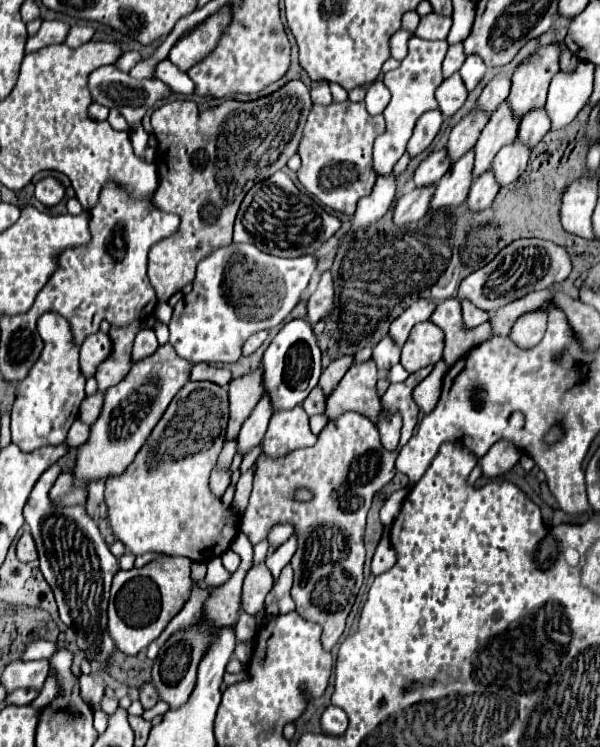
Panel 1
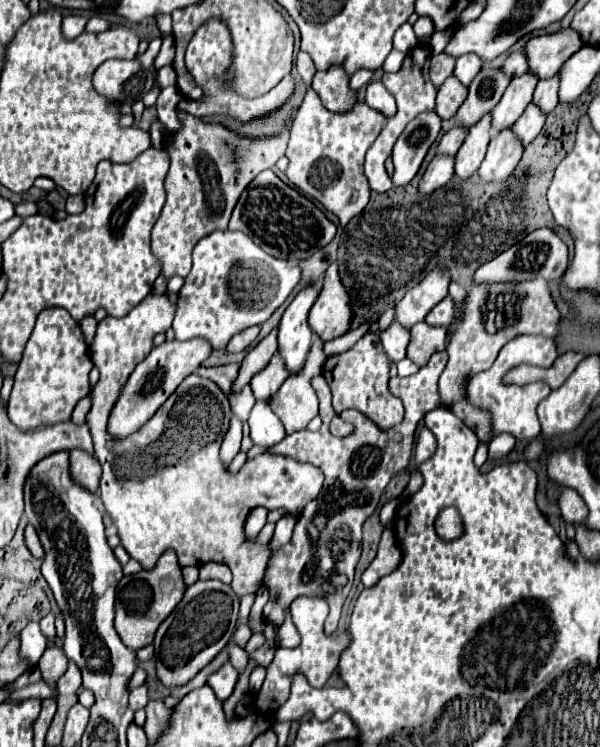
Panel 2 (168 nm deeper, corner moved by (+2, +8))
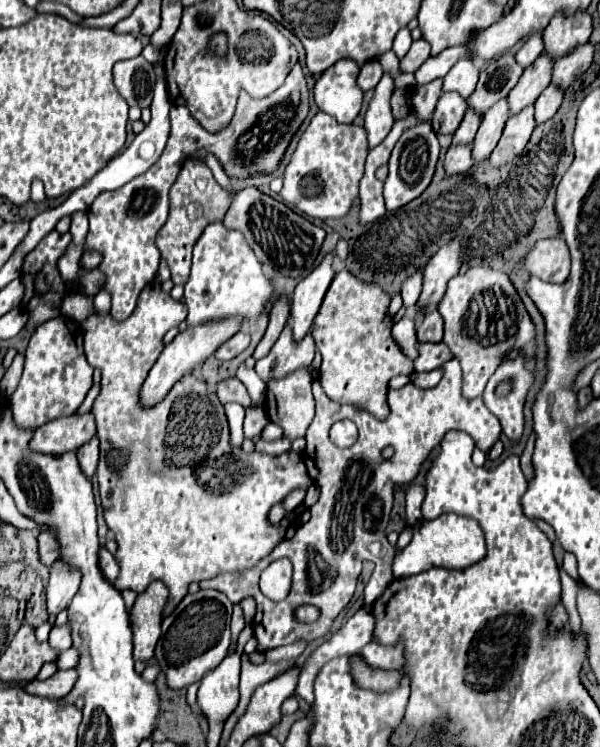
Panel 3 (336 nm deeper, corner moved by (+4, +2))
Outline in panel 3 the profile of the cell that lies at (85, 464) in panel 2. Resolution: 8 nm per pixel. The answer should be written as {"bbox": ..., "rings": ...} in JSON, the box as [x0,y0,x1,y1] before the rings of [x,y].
{"bbox":[77,436,99,480],"rings":[[[97,436],[77,450],[77,460],[79,460],[81,472],[91,480],[95,470],[97,470],[97,460],[99,460],[99,440],[97,440]]]}

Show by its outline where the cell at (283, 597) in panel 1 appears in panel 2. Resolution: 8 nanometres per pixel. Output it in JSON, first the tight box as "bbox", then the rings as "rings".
{"bbox":[275,612,301,648],"rings":[[[287,612],[287,616],[285,616],[283,626],[281,626],[281,628],[279,628],[279,632],[277,632],[275,642],[277,642],[277,646],[279,646],[279,648],[297,648],[297,644],[301,642],[301,636],[299,636],[297,628],[293,626],[289,612]]]}

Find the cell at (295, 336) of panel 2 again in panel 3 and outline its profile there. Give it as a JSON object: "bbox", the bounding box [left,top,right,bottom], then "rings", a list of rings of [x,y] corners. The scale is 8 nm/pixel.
{"bbox":[289,254,335,342],"rings":[[[327,254],[323,262],[309,276],[305,276],[295,288],[295,294],[291,298],[291,314],[289,314],[289,324],[295,342],[301,342],[311,330],[313,318],[319,312],[323,296],[335,276],[331,268],[331,260],[333,254]]]}

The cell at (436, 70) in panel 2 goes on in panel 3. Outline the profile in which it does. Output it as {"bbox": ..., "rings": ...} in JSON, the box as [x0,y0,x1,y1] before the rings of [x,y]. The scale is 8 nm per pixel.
{"bbox":[413,78,443,120],"rings":[[[437,78],[437,80],[421,86],[421,88],[415,88],[415,92],[413,92],[413,110],[419,116],[419,120],[429,120],[429,116],[433,114],[433,110],[437,106],[437,100],[443,92],[441,82],[443,82],[443,78]]]}

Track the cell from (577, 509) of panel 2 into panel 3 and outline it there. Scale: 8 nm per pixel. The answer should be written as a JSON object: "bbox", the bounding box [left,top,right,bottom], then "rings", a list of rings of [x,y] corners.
{"bbox":[562,552,578,580],"rings":[[[570,552],[564,553],[562,568],[569,574],[574,580],[578,578],[577,560],[574,554]]]}

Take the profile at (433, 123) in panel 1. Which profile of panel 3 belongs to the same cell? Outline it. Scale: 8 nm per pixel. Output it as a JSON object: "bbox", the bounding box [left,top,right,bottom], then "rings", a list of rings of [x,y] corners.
{"bbox":[385,122,439,212],"rings":[[[419,122],[417,126],[405,130],[401,134],[401,138],[397,140],[391,158],[389,158],[389,176],[385,180],[385,204],[389,212],[395,212],[397,208],[405,206],[407,202],[411,202],[413,198],[417,198],[431,182],[433,172],[435,172],[435,164],[439,158],[439,140],[437,134],[433,134],[433,128],[429,126],[429,122]]]}

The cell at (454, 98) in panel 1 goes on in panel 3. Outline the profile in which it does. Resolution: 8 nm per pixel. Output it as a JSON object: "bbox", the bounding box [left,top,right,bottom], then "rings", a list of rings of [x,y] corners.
{"bbox":[431,92,467,134],"rings":[[[443,92],[437,102],[437,108],[431,116],[433,130],[437,134],[453,134],[457,130],[457,126],[461,124],[465,110],[467,110],[467,102],[459,94]]]}

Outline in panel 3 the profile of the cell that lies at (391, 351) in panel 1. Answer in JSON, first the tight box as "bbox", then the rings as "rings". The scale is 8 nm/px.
{"bbox":[391,316,417,360],"rings":[[[403,316],[399,322],[393,324],[391,328],[391,336],[397,342],[397,346],[401,346],[401,352],[415,360],[417,358],[417,336],[415,336],[415,322],[409,316]]]}

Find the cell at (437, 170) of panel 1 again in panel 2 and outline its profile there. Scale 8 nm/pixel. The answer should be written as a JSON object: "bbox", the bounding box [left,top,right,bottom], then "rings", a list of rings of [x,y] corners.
{"bbox":[437,126,467,156],"rings":[[[453,126],[447,134],[443,134],[441,142],[439,142],[439,148],[437,148],[437,154],[449,154],[449,156],[455,156],[457,150],[461,148],[463,140],[467,136],[467,128],[465,126]]]}

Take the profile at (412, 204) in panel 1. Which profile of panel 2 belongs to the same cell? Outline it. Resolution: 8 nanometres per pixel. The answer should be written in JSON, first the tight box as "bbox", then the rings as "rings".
{"bbox":[419,154,455,194],"rings":[[[437,154],[433,162],[427,166],[425,176],[419,182],[419,192],[421,194],[431,194],[437,188],[445,186],[455,174],[455,156],[443,156]]]}

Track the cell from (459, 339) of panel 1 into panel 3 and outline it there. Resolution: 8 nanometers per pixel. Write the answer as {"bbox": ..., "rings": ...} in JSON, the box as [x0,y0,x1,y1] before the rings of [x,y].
{"bbox":[417,310,443,342],"rings":[[[429,310],[417,328],[417,338],[419,342],[441,342],[443,340],[443,324],[441,314],[437,310]]]}

